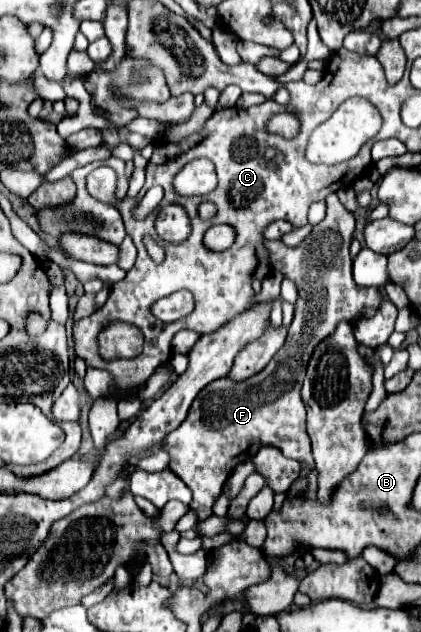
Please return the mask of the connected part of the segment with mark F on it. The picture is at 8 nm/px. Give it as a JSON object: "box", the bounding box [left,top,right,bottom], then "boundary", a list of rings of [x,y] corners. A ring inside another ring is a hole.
{"box":[164,194,384,522],"boundary":[[[330,194],[326,198],[326,218],[314,226],[314,230],[296,246],[296,248],[284,248],[282,242],[264,240],[264,246],[268,250],[270,266],[284,274],[284,278],[290,278],[298,286],[298,300],[296,300],[296,312],[294,320],[288,328],[286,344],[276,352],[276,356],[270,360],[270,364],[256,376],[244,380],[244,382],[230,382],[228,378],[214,380],[204,390],[204,398],[200,398],[200,410],[190,410],[186,419],[174,431],[164,439],[164,450],[170,454],[170,468],[172,472],[192,490],[192,502],[190,508],[196,512],[198,522],[212,516],[212,504],[214,498],[222,492],[222,484],[228,480],[228,474],[248,458],[254,458],[258,448],[262,446],[276,446],[282,450],[286,458],[294,458],[298,462],[304,462],[308,466],[308,472],[314,470],[312,452],[310,452],[310,438],[306,432],[306,406],[300,398],[302,380],[306,374],[308,358],[312,356],[312,350],[316,350],[316,342],[322,342],[340,322],[356,322],[358,318],[374,316],[380,308],[384,294],[380,288],[360,288],[350,270],[350,242],[354,234],[354,216],[348,212],[336,194]],[[216,406],[216,416],[210,414],[210,410]]]}

